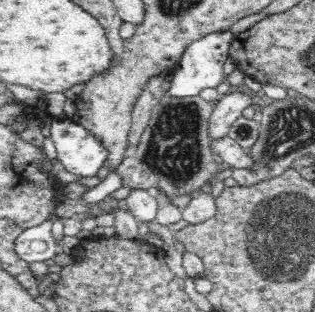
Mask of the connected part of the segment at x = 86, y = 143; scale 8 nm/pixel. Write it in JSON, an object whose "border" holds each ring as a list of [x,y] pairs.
{"border":[[[71,119],[54,120],[50,136],[57,158],[72,175],[96,176],[108,156],[105,146],[92,133]]]}

